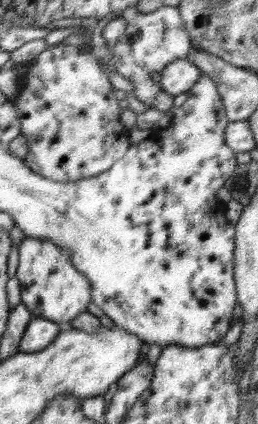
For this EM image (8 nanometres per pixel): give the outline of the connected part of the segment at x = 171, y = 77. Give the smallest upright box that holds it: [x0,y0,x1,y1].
[158,57,202,97]

